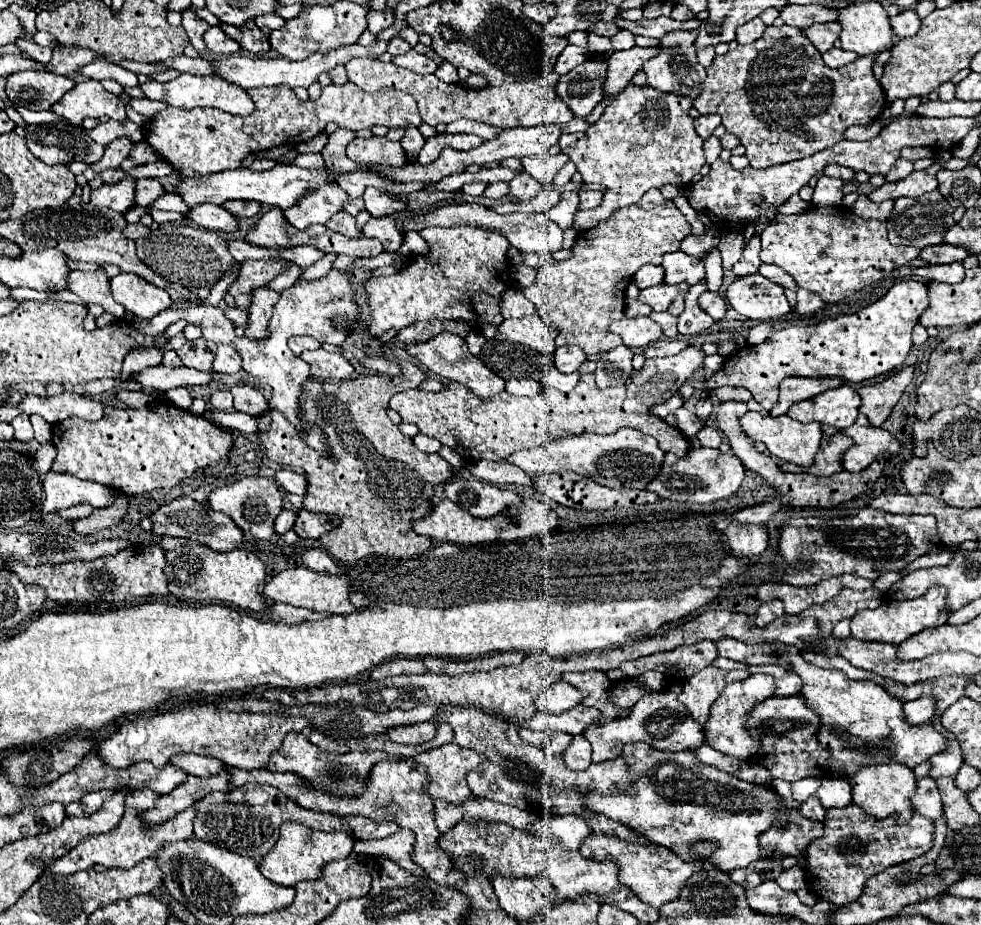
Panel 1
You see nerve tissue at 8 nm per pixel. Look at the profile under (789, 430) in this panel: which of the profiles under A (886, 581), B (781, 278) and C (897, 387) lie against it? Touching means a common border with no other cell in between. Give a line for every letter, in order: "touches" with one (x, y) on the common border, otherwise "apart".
A: apart
B: apart
C: apart

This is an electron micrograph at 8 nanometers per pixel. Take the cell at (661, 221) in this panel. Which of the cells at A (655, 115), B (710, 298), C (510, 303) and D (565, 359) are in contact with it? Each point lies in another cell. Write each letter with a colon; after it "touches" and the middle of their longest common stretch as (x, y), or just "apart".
A: touches (619, 209)
B: apart
C: touches (528, 299)
D: touches (575, 345)

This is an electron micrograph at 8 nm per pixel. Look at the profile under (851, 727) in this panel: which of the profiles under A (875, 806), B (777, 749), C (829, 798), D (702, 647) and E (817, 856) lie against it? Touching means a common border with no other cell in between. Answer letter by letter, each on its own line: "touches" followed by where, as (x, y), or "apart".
A: touches (881, 763)
B: touches (819, 729)
C: touches (839, 777)
D: touches (716, 648)
E: apart

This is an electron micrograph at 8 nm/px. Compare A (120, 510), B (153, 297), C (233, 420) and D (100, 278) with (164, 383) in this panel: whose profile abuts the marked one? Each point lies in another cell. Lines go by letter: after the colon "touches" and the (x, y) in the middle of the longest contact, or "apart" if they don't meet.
A: apart
B: apart
C: apart
D: apart

